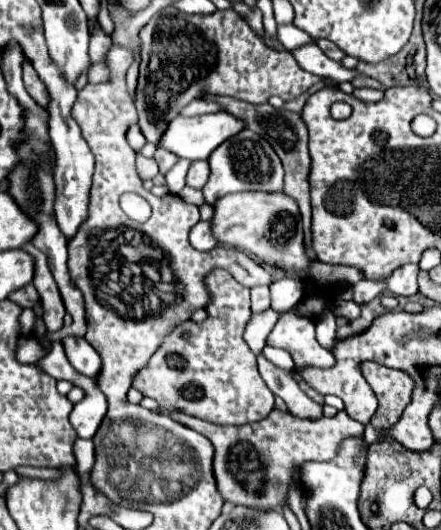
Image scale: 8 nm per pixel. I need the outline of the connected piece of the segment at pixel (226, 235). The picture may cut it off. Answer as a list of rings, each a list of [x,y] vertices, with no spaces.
[[[242,191],[242,193],[230,193],[218,199],[214,205],[214,219],[212,219],[212,231],[216,239],[224,245],[240,247],[244,251],[250,251],[270,265],[284,267],[286,271],[296,271],[300,275],[316,277],[322,283],[332,283],[338,279],[346,279],[348,283],[356,283],[362,279],[362,273],[354,267],[330,267],[326,263],[310,263],[304,253],[304,233],[302,233],[302,217],[296,199],[280,193],[264,193],[264,191]]]

